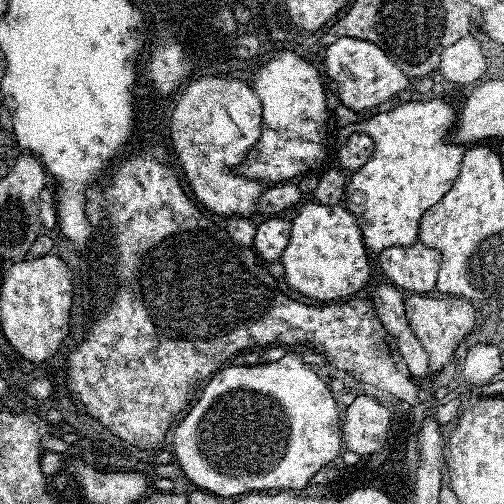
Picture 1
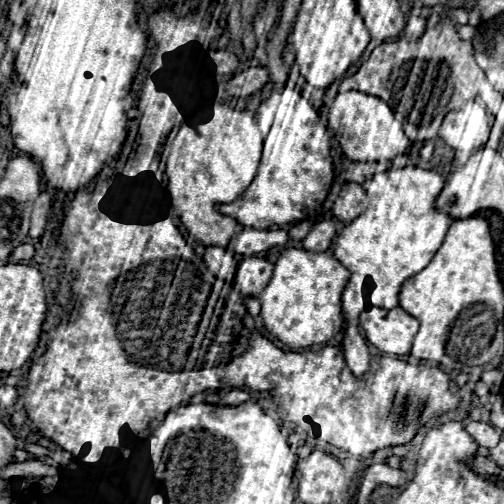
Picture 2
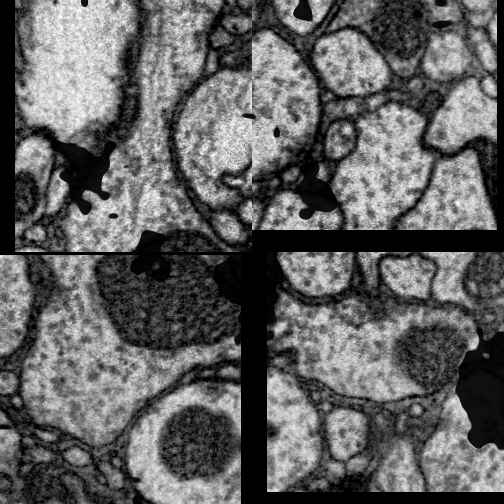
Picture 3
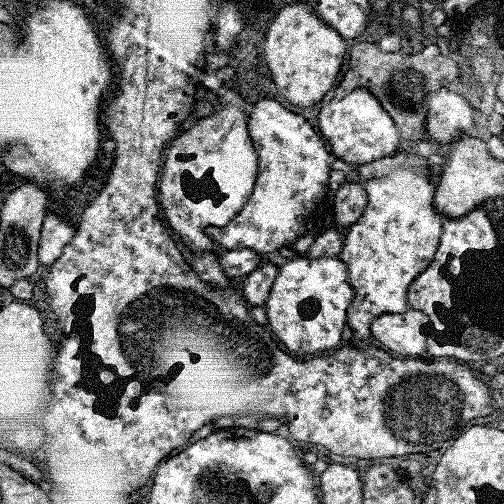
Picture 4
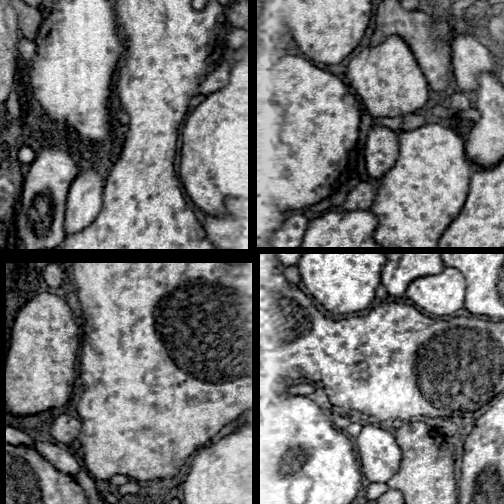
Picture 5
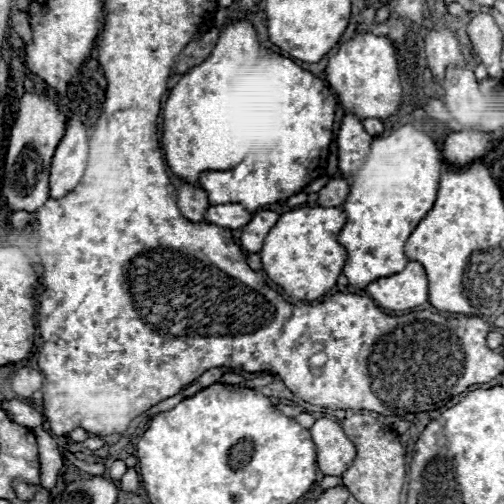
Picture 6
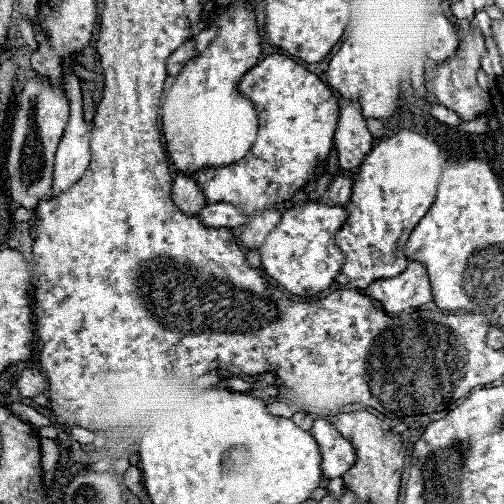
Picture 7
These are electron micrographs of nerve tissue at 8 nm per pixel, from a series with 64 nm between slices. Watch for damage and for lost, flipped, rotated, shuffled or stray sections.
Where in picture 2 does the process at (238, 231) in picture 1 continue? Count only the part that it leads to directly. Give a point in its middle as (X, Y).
(219, 261)

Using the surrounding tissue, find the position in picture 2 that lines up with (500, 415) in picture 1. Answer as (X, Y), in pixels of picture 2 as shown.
(453, 487)

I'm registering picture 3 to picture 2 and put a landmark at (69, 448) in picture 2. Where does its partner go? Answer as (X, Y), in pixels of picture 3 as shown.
(69, 431)

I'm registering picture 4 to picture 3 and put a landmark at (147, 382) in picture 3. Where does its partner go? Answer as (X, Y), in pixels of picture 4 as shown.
(168, 432)

